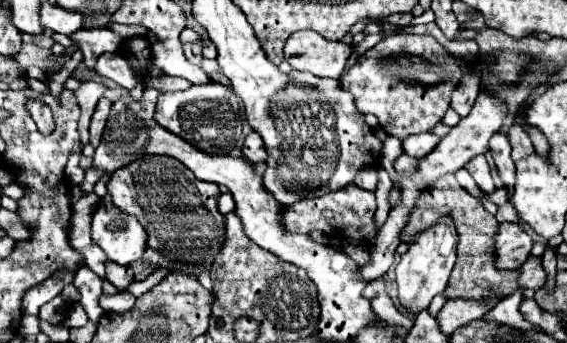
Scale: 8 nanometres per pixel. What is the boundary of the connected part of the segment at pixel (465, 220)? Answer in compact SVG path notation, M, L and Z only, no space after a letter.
M452 175L440 177L438 181L430 183L426 191L416 199L408 223L400 233L402 243L412 243L414 235L422 233L422 229L432 227L438 223L442 217L452 217L456 231L458 231L458 257L456 265L452 269L448 287L444 291L446 299L474 299L482 301L486 297L496 297L496 299L506 299L514 291L524 291L524 289L540 289L542 281L546 281L540 265L540 257L528 257L520 269L514 271L500 271L494 267L496 259L496 233L498 233L498 221L494 215L490 215L478 199L474 199L468 191L464 191L458 181Z

